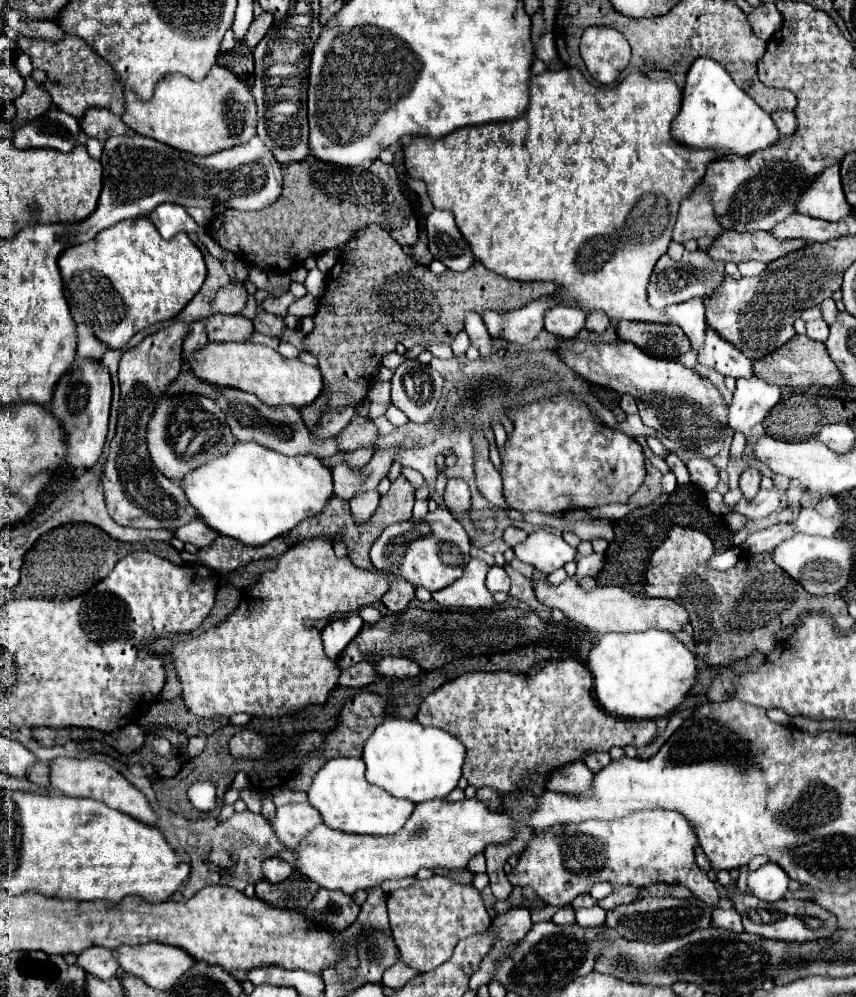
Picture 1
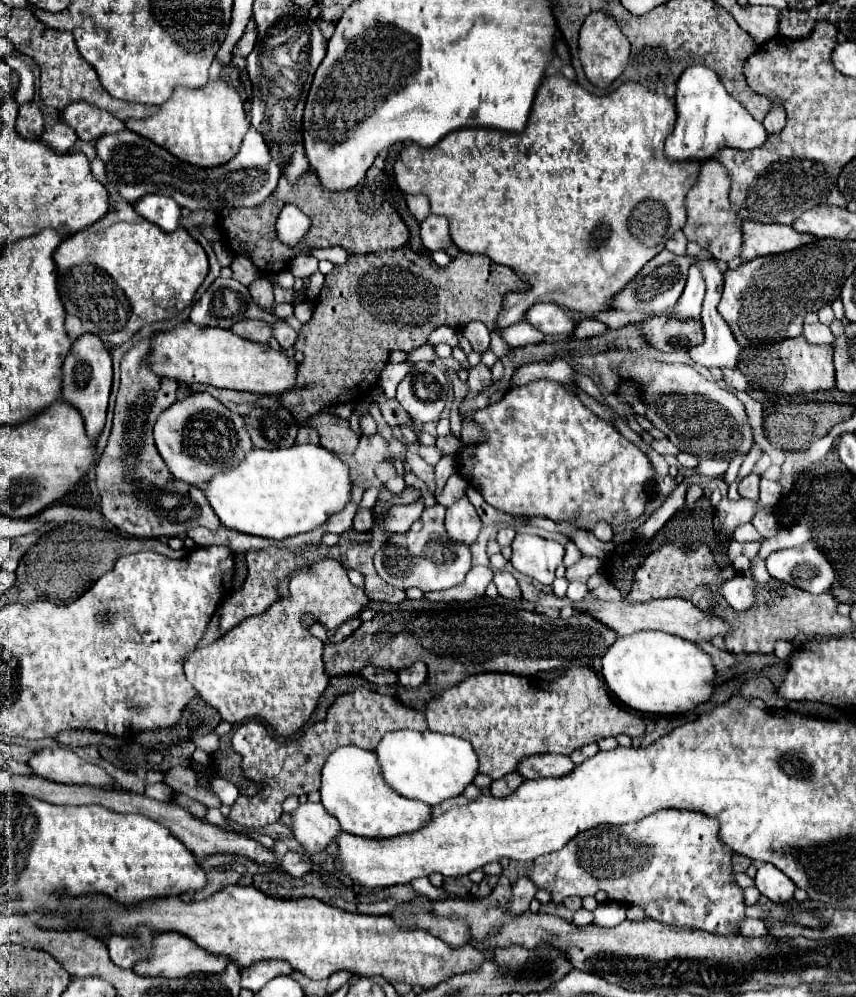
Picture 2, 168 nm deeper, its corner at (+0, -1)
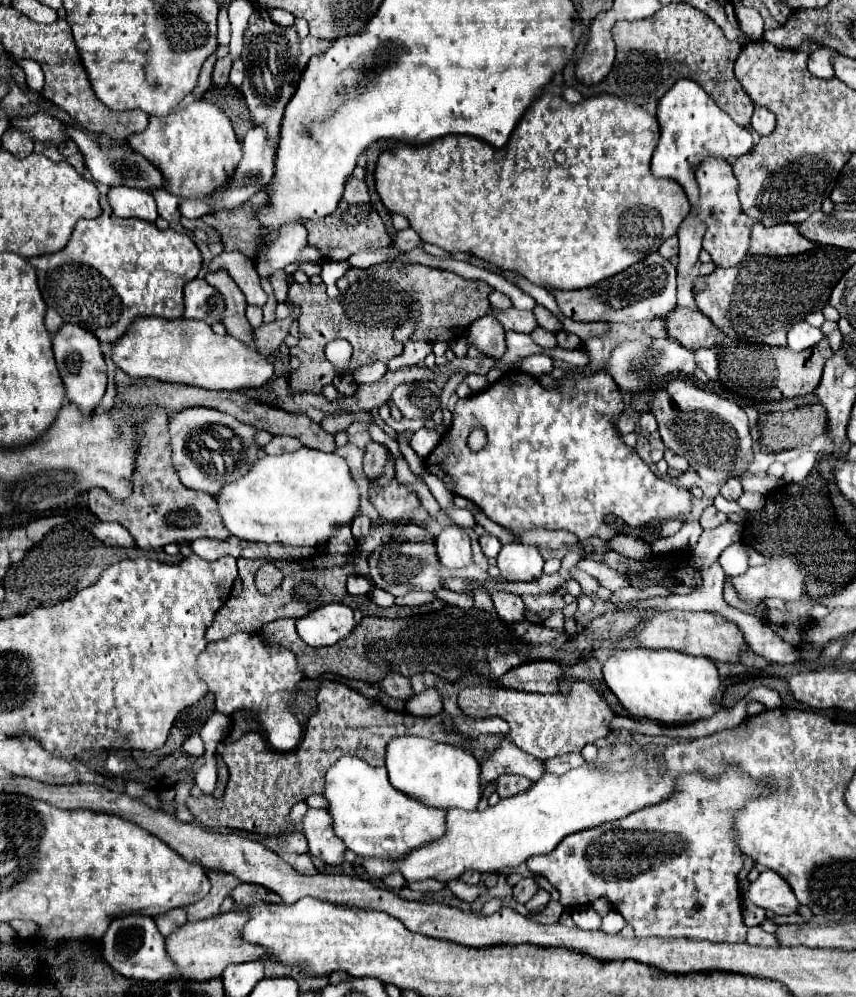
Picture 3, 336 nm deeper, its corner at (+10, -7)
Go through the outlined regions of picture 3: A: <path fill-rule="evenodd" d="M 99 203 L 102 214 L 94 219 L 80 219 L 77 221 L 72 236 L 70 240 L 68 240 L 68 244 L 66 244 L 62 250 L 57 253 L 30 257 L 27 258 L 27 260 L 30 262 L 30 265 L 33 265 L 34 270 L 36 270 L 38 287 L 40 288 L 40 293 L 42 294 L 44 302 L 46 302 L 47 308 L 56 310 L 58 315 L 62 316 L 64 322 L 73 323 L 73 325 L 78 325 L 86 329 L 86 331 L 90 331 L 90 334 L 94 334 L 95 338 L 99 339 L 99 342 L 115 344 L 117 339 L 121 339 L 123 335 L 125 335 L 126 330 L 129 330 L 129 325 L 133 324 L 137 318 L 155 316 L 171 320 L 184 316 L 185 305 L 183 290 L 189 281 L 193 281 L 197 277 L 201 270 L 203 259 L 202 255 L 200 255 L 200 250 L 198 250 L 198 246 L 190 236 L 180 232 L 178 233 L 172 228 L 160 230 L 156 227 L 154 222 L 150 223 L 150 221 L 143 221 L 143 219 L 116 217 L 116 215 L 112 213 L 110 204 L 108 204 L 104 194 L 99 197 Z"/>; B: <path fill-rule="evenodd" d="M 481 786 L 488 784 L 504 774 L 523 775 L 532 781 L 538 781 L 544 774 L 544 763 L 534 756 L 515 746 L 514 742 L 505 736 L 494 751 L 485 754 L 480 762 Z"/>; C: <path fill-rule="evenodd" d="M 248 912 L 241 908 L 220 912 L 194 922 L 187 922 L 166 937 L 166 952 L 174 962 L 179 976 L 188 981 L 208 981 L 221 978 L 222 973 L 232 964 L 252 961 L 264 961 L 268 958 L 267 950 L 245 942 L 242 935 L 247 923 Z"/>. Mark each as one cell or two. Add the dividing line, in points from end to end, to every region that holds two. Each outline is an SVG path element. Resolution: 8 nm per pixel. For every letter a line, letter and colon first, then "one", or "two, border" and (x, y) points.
A: one
B: one
C: one

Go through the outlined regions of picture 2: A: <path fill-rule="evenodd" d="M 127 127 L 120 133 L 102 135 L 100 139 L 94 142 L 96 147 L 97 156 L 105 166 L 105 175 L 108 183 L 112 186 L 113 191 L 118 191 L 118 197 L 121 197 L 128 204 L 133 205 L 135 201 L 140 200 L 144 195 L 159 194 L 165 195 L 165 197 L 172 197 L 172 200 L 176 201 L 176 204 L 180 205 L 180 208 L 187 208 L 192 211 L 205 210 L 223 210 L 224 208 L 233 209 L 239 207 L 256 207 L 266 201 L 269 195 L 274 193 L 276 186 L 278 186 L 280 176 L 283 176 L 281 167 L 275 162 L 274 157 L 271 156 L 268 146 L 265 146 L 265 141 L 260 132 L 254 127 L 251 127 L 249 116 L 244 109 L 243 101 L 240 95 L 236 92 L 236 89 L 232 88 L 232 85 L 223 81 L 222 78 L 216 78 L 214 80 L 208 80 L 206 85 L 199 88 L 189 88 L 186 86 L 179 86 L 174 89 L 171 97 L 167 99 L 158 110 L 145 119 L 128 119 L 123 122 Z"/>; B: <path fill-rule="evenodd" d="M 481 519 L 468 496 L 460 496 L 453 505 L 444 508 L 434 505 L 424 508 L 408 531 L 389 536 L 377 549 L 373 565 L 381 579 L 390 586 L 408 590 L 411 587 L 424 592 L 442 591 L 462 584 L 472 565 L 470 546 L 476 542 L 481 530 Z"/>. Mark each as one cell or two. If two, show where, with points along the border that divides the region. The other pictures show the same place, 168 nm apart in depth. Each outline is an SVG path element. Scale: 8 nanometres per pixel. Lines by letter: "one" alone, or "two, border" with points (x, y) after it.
A: two, border (250, 126), (237, 152), (226, 162), (210, 167), (184, 161), (127, 127)
B: two, border (446, 508), (444, 511), (444, 527), (447, 534), (454, 540), (459, 540), (469, 546)

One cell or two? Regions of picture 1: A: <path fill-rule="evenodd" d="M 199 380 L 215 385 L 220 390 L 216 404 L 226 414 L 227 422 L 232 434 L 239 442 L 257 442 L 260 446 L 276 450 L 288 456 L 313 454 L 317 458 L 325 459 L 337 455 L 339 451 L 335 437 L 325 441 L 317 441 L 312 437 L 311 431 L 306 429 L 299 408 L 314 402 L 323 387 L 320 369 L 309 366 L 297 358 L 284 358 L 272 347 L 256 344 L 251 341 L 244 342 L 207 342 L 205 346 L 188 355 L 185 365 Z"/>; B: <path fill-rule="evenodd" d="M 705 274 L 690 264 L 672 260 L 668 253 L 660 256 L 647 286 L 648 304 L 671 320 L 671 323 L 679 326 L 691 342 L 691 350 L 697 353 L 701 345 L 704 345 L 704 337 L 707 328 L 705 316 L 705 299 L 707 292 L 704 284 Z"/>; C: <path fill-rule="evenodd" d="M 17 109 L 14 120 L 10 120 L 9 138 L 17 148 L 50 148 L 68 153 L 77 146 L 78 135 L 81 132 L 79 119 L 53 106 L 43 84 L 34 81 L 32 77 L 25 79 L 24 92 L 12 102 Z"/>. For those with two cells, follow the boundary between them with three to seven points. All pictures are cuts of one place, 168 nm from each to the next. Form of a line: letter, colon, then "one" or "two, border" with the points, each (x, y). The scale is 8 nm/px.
A: two, border (218, 387), (225, 386), (241, 389), (253, 393), (269, 405), (287, 404), (298, 409)
B: two, border (704, 299), (699, 296), (692, 296), (679, 303), (671, 303), (661, 310)
C: two, border (52, 106), (42, 115), (22, 124), (14, 132), (13, 138)

